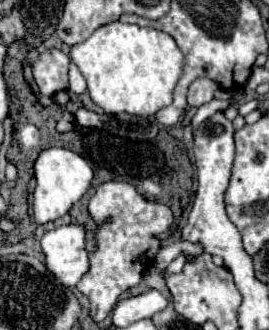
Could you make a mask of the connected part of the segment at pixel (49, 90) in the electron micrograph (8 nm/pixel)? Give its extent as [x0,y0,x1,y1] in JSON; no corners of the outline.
[31,48,69,96]

